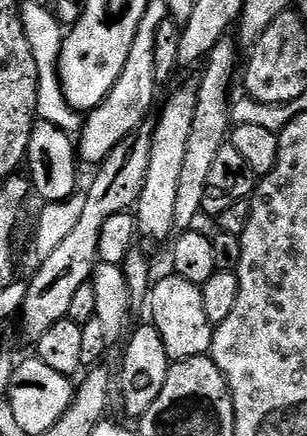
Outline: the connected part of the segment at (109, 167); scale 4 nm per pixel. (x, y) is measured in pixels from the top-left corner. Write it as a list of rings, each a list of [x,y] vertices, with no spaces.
[[[146,126],[139,127],[126,136],[115,149],[108,154],[90,189],[84,192],[86,201],[84,211],[80,213],[80,222],[72,229],[72,234],[52,250],[42,261],[38,273],[29,277],[26,286],[26,297],[22,303],[20,321],[22,320],[21,335],[27,336],[31,342],[37,342],[51,335],[50,331],[57,326],[61,320],[65,321],[70,315],[72,298],[76,290],[84,286],[93,277],[94,266],[98,260],[98,243],[104,230],[104,222],[117,212],[129,213],[138,203],[138,196],[142,193],[144,178],[148,174],[148,158],[152,150],[150,141],[151,129]]]

